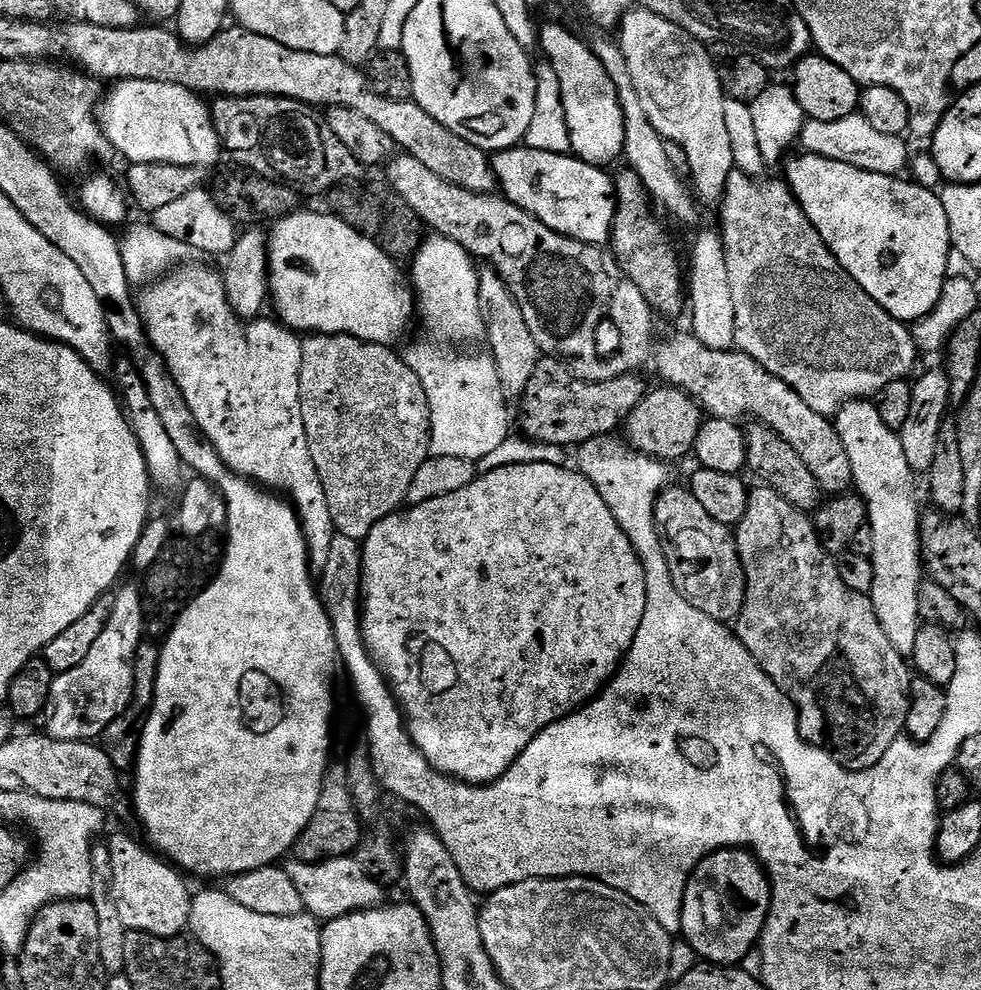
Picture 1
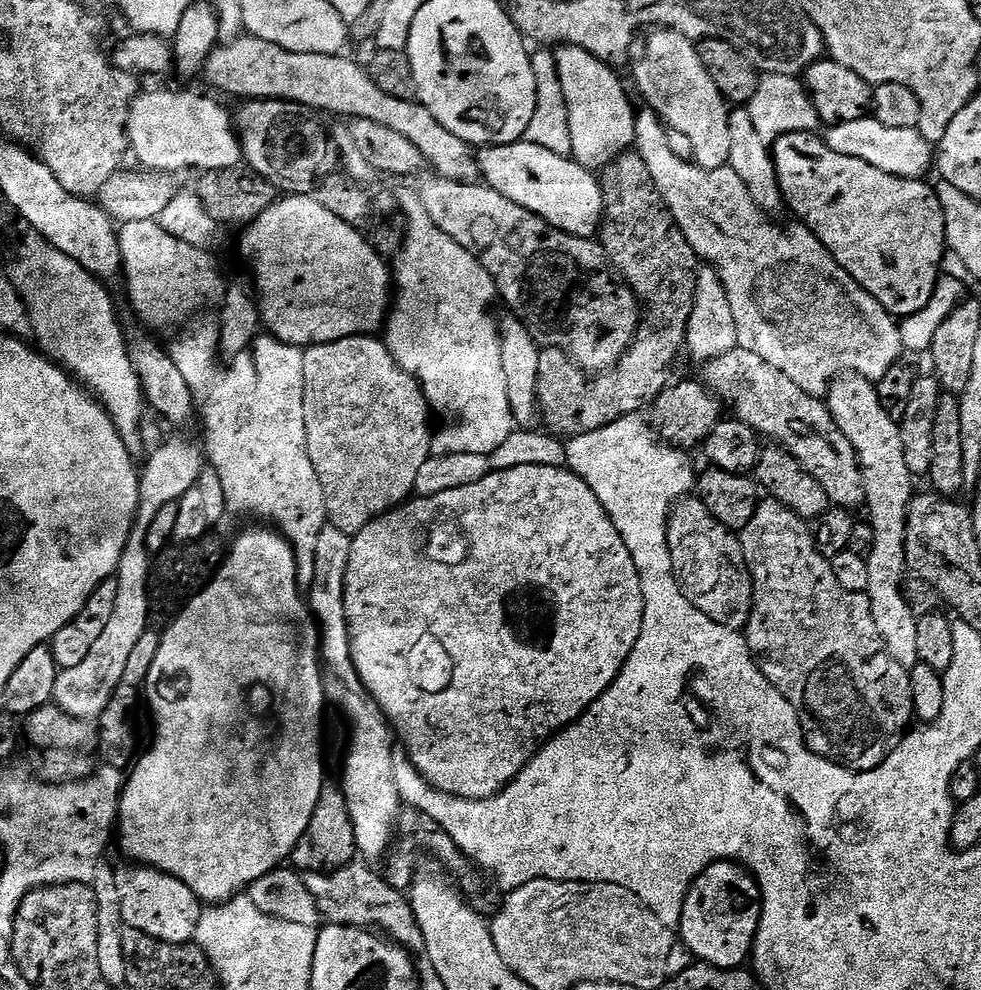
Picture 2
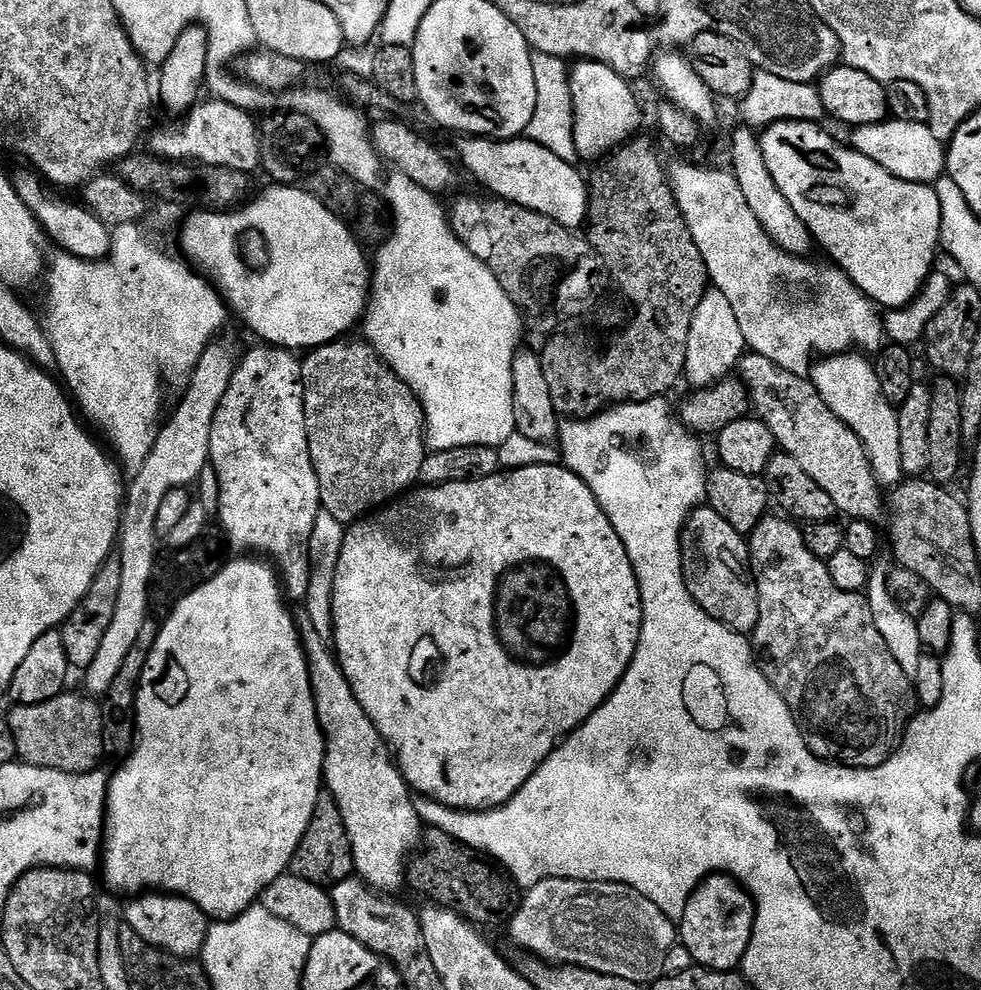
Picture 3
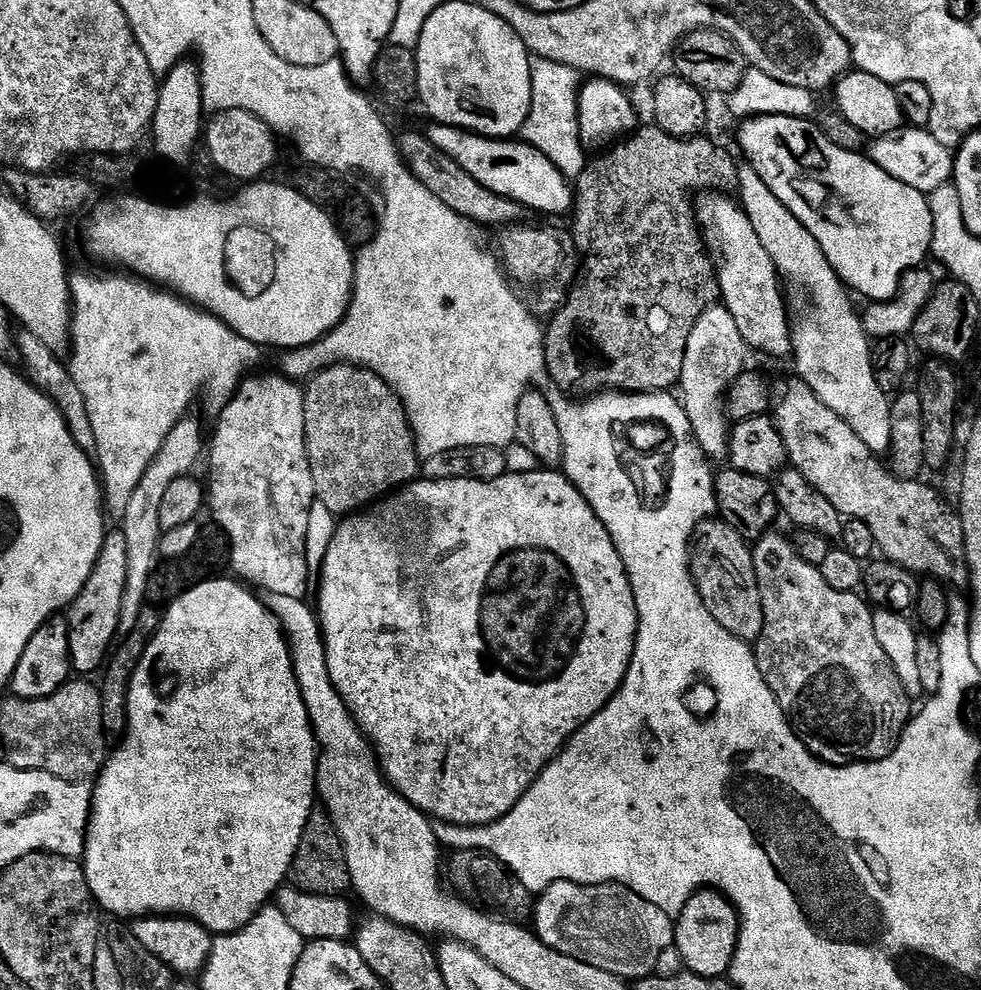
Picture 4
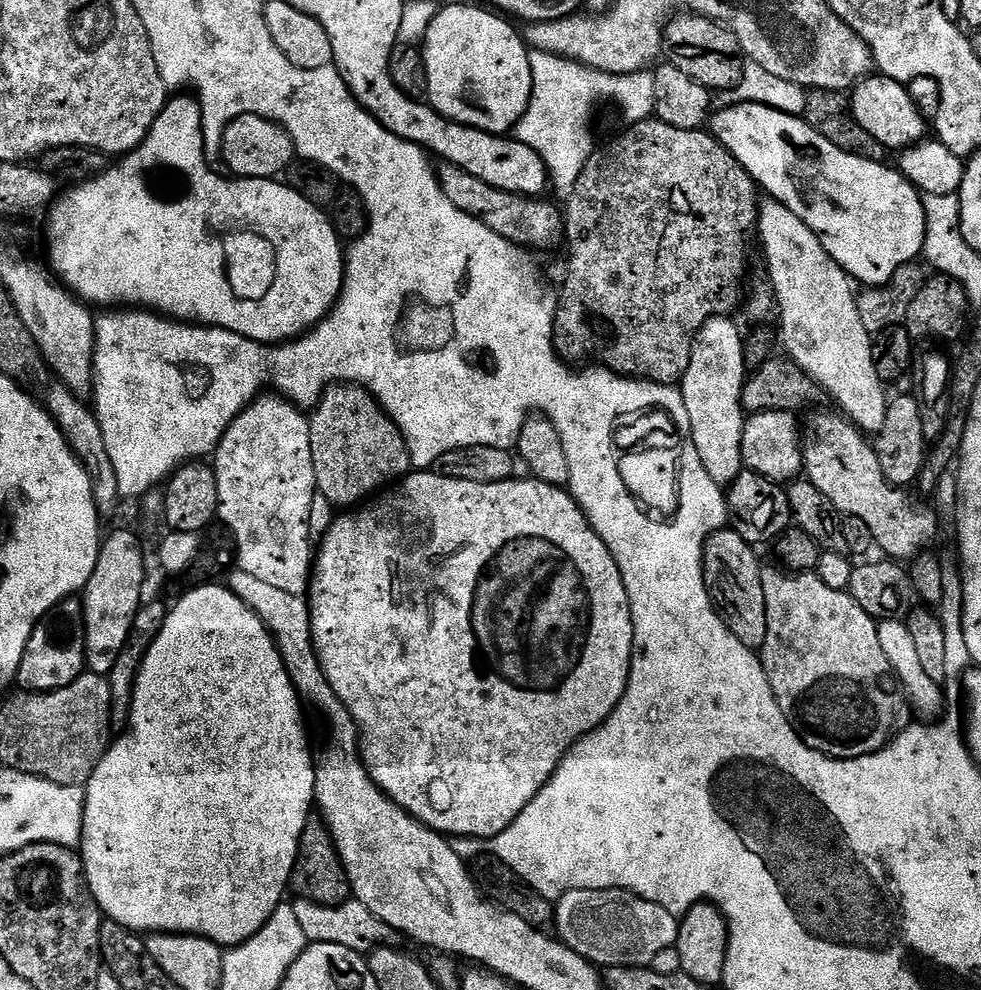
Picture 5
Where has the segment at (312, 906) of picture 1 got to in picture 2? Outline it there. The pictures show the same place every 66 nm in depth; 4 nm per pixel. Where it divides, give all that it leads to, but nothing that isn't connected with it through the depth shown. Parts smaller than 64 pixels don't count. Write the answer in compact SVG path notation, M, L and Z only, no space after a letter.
M353 862L337 872L309 872L304 876L306 890L314 898L317 910L328 924L375 930L391 940L392 943L399 944L409 954L423 953L424 939L422 938L422 930L418 930L418 922L414 918L414 910L412 905L408 903L407 895L394 886L387 884L383 875L377 869L375 872L372 868L375 867L364 862Z

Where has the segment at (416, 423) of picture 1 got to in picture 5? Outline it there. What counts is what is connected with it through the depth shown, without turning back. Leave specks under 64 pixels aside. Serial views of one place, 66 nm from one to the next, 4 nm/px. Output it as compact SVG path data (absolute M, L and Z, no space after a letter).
M333 384L311 409L308 425L316 487L323 499L336 506L353 507L409 475L412 456L404 433L385 414L380 401L359 384Z

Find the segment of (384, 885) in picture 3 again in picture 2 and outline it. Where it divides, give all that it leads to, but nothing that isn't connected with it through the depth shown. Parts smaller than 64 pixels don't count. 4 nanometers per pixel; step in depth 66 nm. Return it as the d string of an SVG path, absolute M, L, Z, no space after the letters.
M329 679L324 686L327 703L331 707L333 704L340 708L341 714L348 719L349 730L352 731L352 737L348 740L348 757L344 760L342 787L350 818L354 822L356 850L365 861L376 862L372 860L378 859L380 855L381 859L393 843L392 827L396 824L396 815L402 808L402 801L396 780L392 777L394 745L388 738L390 734L386 722L379 711L357 692L351 692L340 680Z

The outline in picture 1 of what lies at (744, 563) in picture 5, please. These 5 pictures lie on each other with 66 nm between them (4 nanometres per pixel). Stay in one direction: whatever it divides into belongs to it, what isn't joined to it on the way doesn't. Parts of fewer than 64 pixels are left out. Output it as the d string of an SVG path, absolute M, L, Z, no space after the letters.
M675 484L665 488L657 498L654 518L660 535L660 545L666 554L666 562L670 566L670 578L674 586L684 593L685 598L695 608L702 610L704 616L721 622L735 621L740 615L746 598L746 578L742 570L742 562L738 558L733 529L722 522L714 522L714 518L706 514L706 509L700 505L698 498L694 498L691 490L687 487L680 488Z

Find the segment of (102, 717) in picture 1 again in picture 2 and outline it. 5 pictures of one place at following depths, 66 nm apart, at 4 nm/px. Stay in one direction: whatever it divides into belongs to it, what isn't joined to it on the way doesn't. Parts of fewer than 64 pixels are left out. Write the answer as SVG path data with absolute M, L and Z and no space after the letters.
M174 438L158 444L148 462L140 470L140 500L136 506L136 516L128 535L122 558L116 567L115 580L118 582L118 598L114 602L114 614L104 628L101 636L90 649L90 655L74 670L63 670L54 686L54 704L79 720L95 721L106 710L106 702L118 690L118 682L122 682L122 674L126 674L126 662L138 638L149 631L148 615L148 573L150 571L150 553L146 546L146 530L150 530L150 522L154 522L158 510L167 504L179 502L184 492L199 483L199 476L204 467L203 453L190 442L182 438Z

